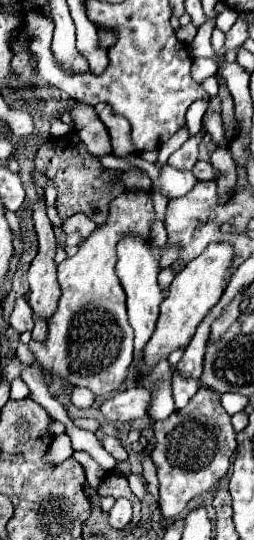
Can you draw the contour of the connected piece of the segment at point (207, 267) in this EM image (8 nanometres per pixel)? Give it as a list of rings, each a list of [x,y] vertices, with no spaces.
[[[211,244],[199,258],[185,264],[185,268],[171,282],[169,294],[161,304],[157,328],[149,338],[149,342],[145,344],[141,366],[151,370],[153,366],[157,366],[157,362],[165,360],[173,350],[185,348],[191,342],[195,328],[205,318],[205,314],[217,304],[217,298],[221,298],[227,286],[225,274],[231,264],[231,258],[233,258],[233,248],[229,244]]]

